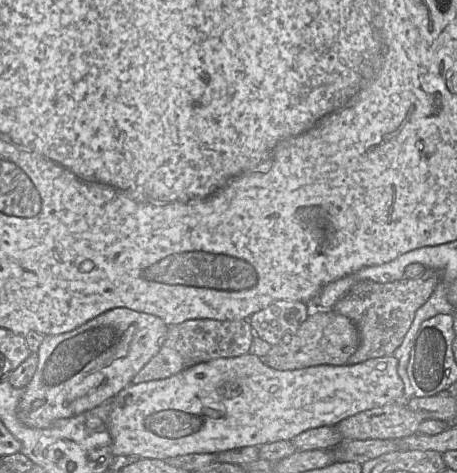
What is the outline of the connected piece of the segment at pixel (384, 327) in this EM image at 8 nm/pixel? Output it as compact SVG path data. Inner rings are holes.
M426 269L417 278L378 283L362 281L353 285L331 310L348 317L357 327L360 342L346 364L353 365L368 359L392 355L402 343L416 311L429 299L440 281L440 272Z

